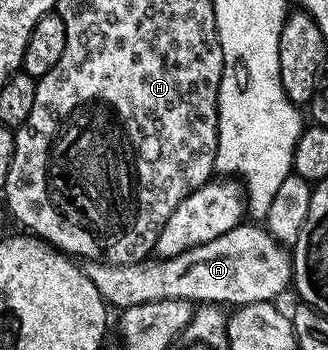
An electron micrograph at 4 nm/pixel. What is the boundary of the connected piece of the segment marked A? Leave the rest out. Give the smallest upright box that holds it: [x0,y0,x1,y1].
[85,222,293,310]

